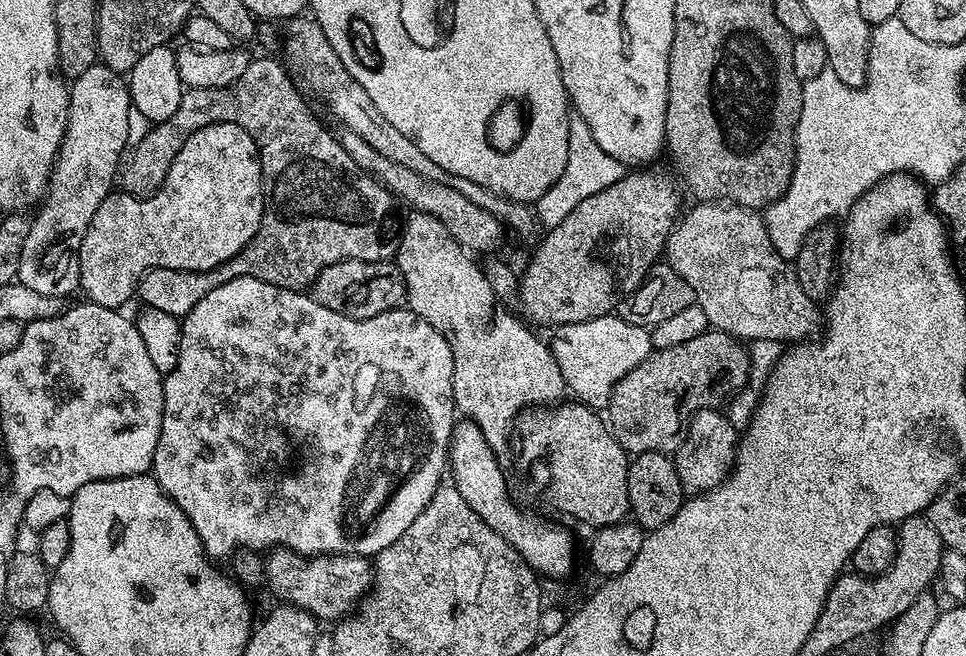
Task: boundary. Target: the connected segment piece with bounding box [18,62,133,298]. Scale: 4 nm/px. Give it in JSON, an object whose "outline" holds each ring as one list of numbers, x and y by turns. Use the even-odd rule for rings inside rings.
{"outline":[[103,62,93,64,90,70,86,70,86,74,77,76,71,81,68,94,68,125,64,141,60,153,56,155,56,165,52,168,48,191,35,213,36,220,34,216,28,225,26,242,22,246,18,280,19,283,30,286,30,290,38,290,38,294,47,296,68,298,72,291,75,293,79,289,82,238,86,238,86,230,94,218,94,210,98,210,98,206,102,206,104,199,113,191,112,179,115,176,117,179,118,169,129,147,127,134,131,130,132,108,132,95,128,93,125,77,119,72,110,70]]}

